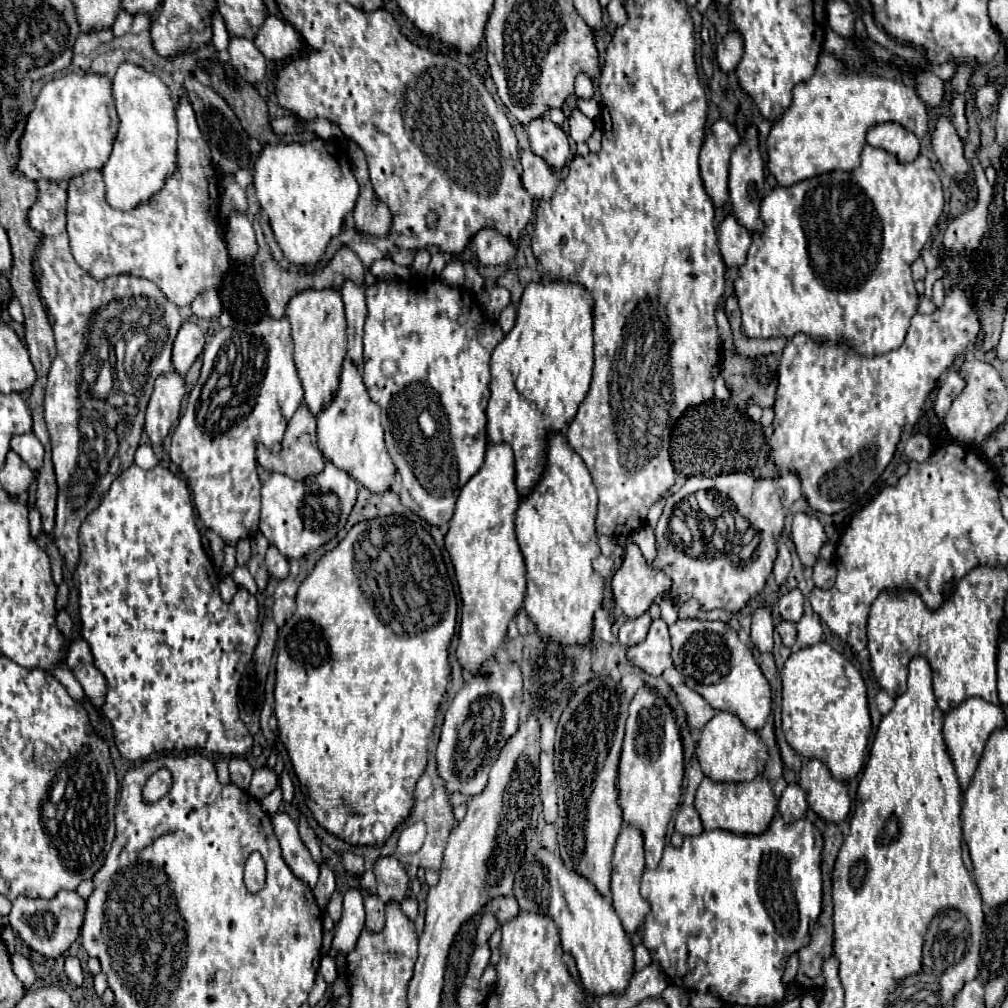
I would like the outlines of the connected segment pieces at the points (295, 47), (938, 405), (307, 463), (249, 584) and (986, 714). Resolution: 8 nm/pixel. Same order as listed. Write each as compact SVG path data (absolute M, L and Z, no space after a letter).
M276 15L266 17L262 29L254 39L254 45L270 61L284 61L288 57L296 57L304 49L302 37L296 33L296 29L284 19L278 19Z
M951 367L943 373L938 380L938 397L934 401L934 411L938 419L942 421L948 413L952 401L960 395L960 389L964 389L964 379L958 375L955 367Z
M300 405L300 417L292 417L290 427L286 429L286 435L282 439L282 451L278 455L270 453L262 445L258 445L258 463L268 471L268 473L284 473L294 481L304 481L306 477L318 475L324 469L324 455L320 453L316 445L316 417L308 411L306 405Z
M238 565L238 567L232 571L232 577L234 577L234 581L236 581L238 585L246 587L250 593L256 593L256 583L254 583L254 579L252 579L252 575L248 573L246 567L240 567L240 565Z
M970 697L960 707L956 707L954 711L944 715L942 735L944 735L944 743L948 747L948 755L952 759L954 769L956 769L956 777L958 777L958 783L960 783L962 791L968 789L968 783L970 783L974 771L976 771L976 765L980 761L980 755L984 751L984 745L986 745L990 733L994 729L1002 729L1002 727L1006 727L1002 707L998 707L994 703L988 703L980 697Z

